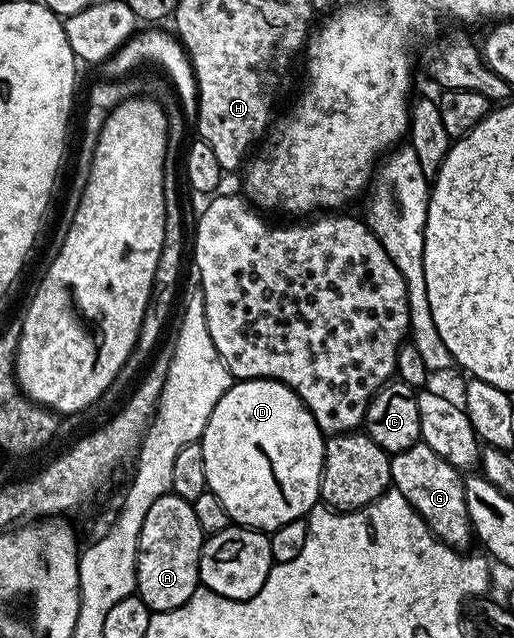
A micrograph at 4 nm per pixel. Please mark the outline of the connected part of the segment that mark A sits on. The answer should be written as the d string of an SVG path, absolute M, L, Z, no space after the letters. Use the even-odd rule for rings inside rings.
M170 492L151 504L147 520L143 520L143 532L139 532L135 591L149 611L174 610L191 600L201 581L199 560L206 537L199 528L193 504L183 500L183 496Z

